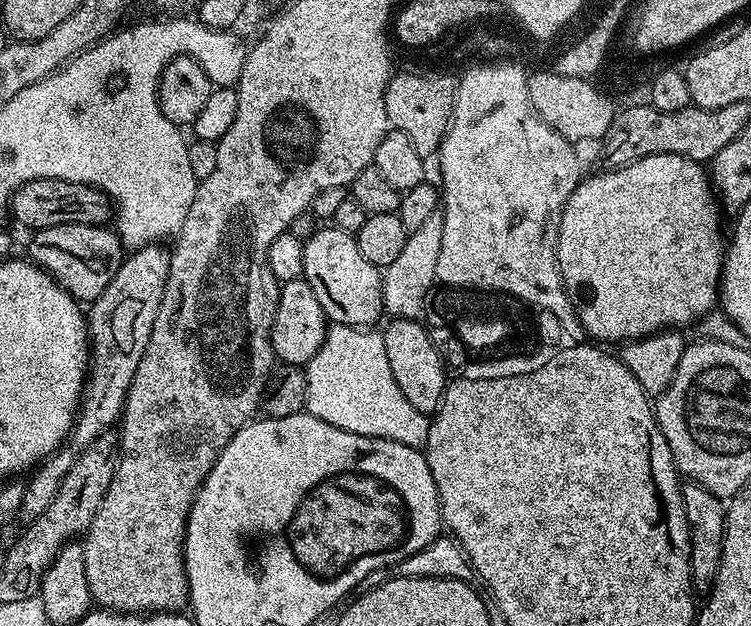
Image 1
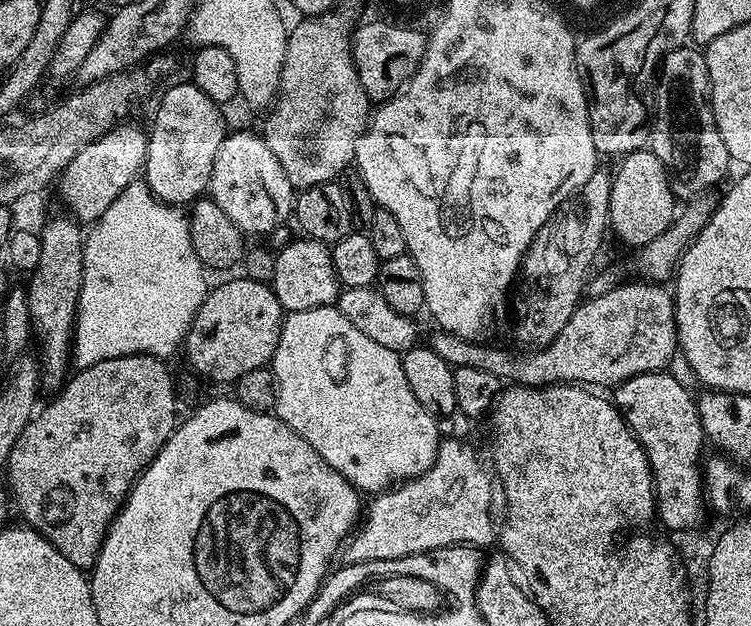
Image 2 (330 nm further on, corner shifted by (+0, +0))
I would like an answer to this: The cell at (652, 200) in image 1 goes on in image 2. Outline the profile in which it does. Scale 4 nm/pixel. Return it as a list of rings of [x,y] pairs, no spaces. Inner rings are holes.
[[[651,150],[632,152],[619,161],[620,169],[612,176],[608,227],[624,244],[643,246],[671,226],[678,212],[678,201],[672,195],[668,171]]]

